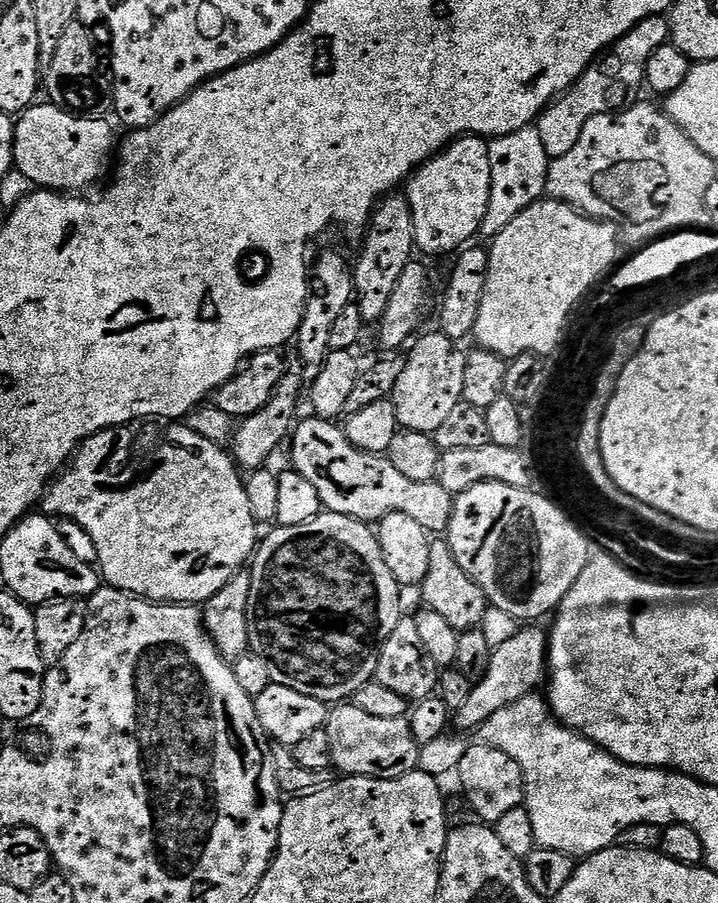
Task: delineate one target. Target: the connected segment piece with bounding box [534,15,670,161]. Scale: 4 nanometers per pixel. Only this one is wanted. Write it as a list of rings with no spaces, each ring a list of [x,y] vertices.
[[[663,15],[646,18],[616,41],[599,59],[589,64],[583,76],[540,113],[534,127],[540,132],[549,161],[566,158],[566,154],[574,150],[582,134],[582,126],[586,126],[590,118],[598,114],[619,112],[637,99],[636,91],[640,87],[643,89],[646,84],[644,75],[650,57],[654,55],[654,50],[658,50],[658,46],[669,43],[669,40],[668,22]]]

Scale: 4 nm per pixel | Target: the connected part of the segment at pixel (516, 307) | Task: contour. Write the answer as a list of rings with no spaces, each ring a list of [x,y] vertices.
[[[541,198],[522,210],[522,214],[518,214],[518,218],[514,218],[514,222],[510,222],[510,226],[503,228],[491,241],[488,253],[490,270],[486,290],[482,294],[482,306],[478,310],[475,343],[505,358],[529,354],[547,358],[552,351],[555,353],[561,347],[558,342],[560,323],[571,317],[577,305],[584,300],[583,296],[613,271],[616,236],[618,229],[615,224],[594,220],[560,200]]]

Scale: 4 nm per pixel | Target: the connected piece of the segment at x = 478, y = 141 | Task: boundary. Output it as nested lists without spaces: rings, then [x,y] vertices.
[[[461,136],[416,170],[407,181],[406,195],[414,218],[417,249],[428,256],[459,253],[465,245],[475,241],[472,239],[478,236],[490,206],[488,140],[482,136]]]

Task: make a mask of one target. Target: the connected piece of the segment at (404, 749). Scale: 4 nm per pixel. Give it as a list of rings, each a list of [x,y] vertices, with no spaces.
[[[341,702],[328,713],[332,768],[344,776],[397,780],[420,767],[420,744],[405,718],[373,718],[354,702]]]

